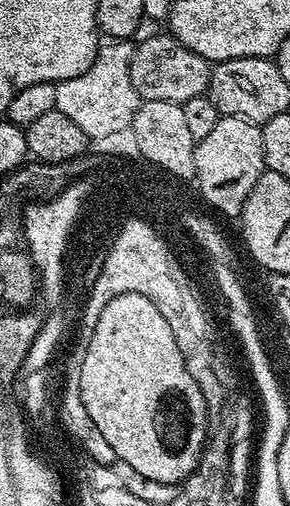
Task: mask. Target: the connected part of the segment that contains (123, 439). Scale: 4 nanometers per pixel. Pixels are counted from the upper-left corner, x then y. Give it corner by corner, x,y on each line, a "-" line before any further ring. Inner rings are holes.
125,293
112,298
112,302
104,307
84,356
80,394
89,417
103,434
113,455
142,474
144,480
154,480
159,486
174,486
193,474
199,466
208,441
205,396
186,369
166,316
148,297

